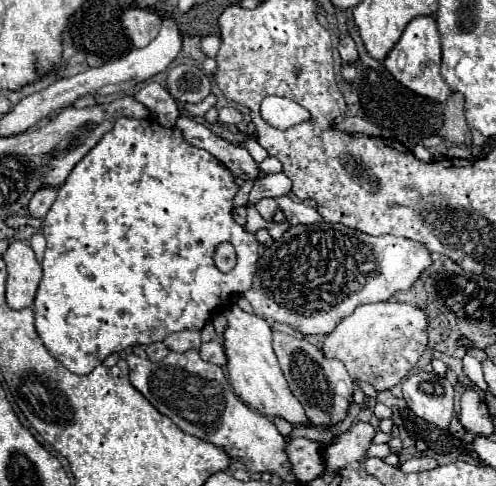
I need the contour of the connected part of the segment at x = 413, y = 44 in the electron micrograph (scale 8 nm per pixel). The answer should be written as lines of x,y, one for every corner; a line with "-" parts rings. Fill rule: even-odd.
417,17
413,19
405,31
399,43
393,47
393,51
385,59
387,71
403,83
407,89
411,89
417,95
423,95
433,101
445,101
451,95
451,89
439,75
439,65
441,65
441,41
439,41
439,31
437,23
433,17

